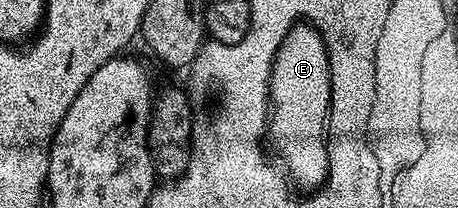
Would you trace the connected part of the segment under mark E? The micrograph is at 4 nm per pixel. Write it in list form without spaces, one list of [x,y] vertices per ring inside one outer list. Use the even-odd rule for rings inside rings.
[[[297,24],[282,40],[268,81],[271,103],[266,138],[284,161],[287,177],[311,192],[328,179],[328,110],[332,107],[332,77],[328,53],[320,33],[311,24]]]

